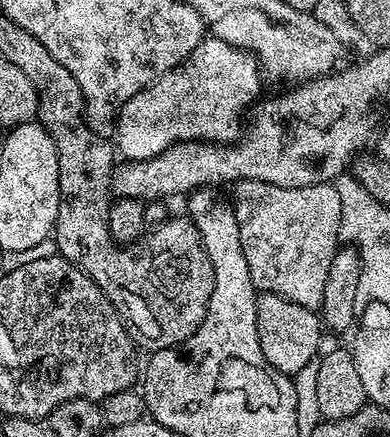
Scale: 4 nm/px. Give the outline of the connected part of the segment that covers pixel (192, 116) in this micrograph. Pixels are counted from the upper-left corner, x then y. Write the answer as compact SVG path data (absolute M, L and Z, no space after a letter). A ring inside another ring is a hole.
M207 35L184 63L177 64L171 72L165 72L154 83L147 84L144 90L140 90L140 94L128 98L117 109L117 151L121 155L123 152L127 161L140 161L154 159L162 151L182 141L201 140L219 146L237 141L244 128L241 112L246 107L249 109L259 99L258 76L260 77L260 65L251 52Z

